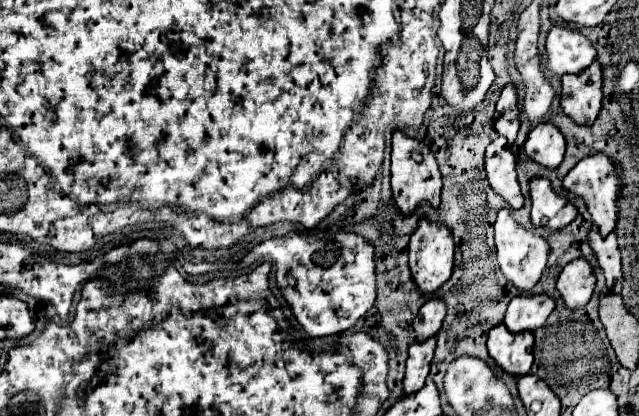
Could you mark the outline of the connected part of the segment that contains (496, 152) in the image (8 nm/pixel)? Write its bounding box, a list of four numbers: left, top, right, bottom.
[486,136,524,210]

